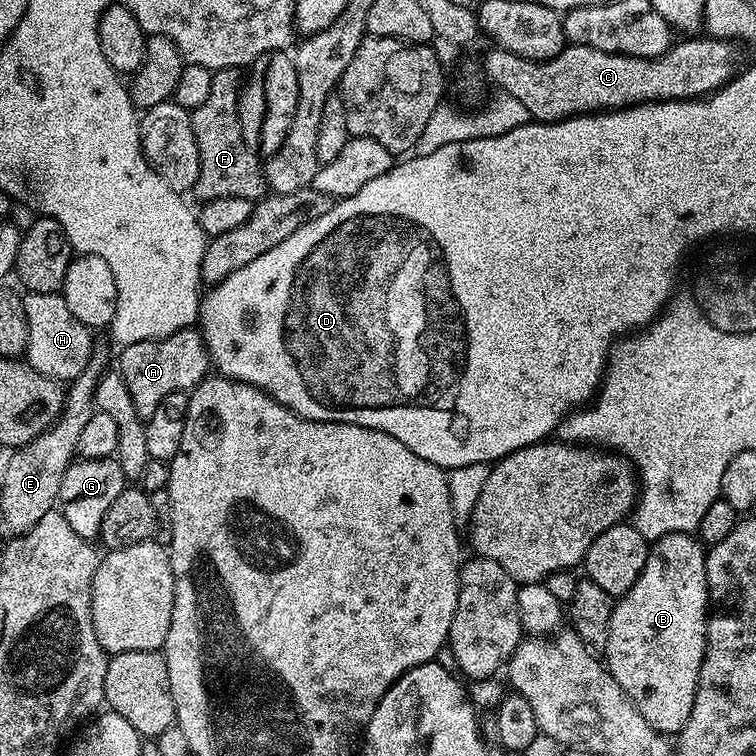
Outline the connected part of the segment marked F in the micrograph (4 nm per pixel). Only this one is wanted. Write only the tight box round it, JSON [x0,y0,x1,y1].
[191,69,266,202]

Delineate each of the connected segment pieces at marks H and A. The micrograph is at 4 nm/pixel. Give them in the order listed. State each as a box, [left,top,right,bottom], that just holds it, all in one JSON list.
[[23,292,93,382],[118,327,210,421]]

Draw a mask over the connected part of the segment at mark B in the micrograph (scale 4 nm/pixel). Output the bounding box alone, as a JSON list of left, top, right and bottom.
[602,532,710,734]

